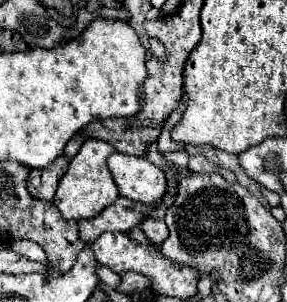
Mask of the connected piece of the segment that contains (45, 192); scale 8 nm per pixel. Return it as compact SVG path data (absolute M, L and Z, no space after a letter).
M59 155L47 169L31 169L29 179L27 179L27 191L41 199L41 201L51 201L57 189L57 181L69 167L69 157Z

